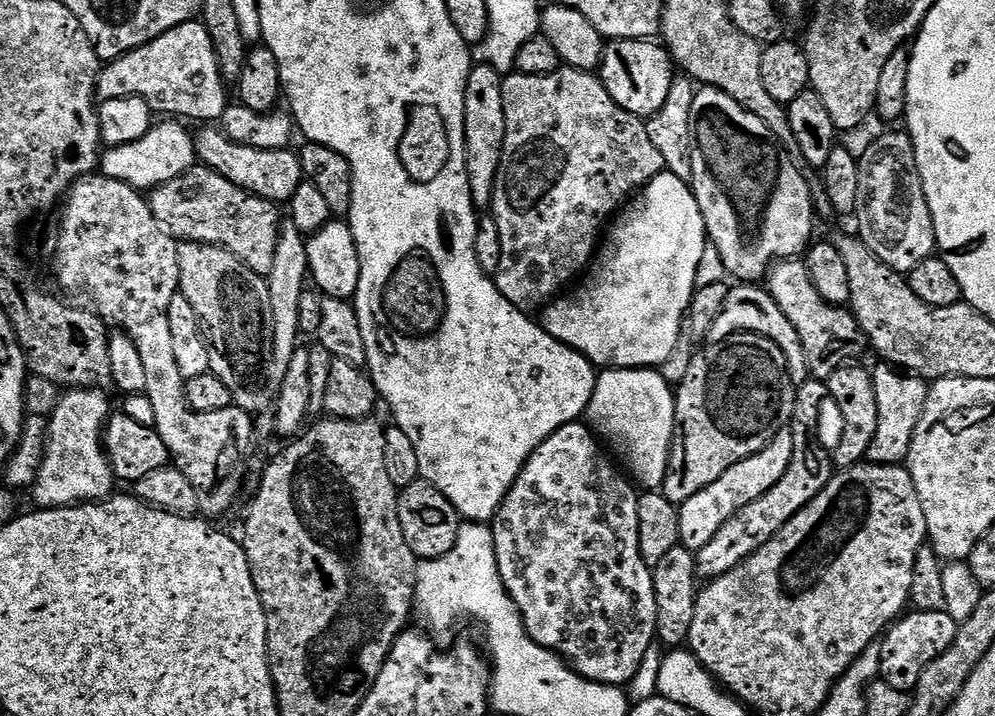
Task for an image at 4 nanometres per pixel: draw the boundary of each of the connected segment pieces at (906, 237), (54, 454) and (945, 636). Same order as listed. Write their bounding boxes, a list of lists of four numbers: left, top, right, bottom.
[[858,131,937,274],[30,388,113,509],[879,610,957,693]]

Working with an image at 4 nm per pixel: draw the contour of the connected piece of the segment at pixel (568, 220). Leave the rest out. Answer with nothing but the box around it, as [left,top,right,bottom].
[490,66,665,314]

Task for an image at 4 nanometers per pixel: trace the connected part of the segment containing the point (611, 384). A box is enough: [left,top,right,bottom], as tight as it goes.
[586,368,676,490]

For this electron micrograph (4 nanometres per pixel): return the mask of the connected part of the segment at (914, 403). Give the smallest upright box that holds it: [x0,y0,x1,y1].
[866,362,930,465]

